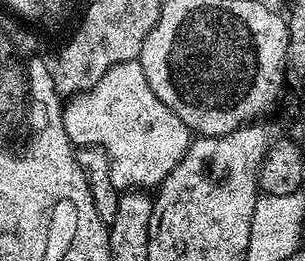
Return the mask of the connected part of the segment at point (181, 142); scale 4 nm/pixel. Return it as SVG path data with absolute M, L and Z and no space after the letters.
M138 61L113 65L87 91L70 96L62 109L63 128L76 148L82 149L90 143L103 147L111 184L117 189L154 188L178 166L193 142L192 132L149 89L149 81Z

